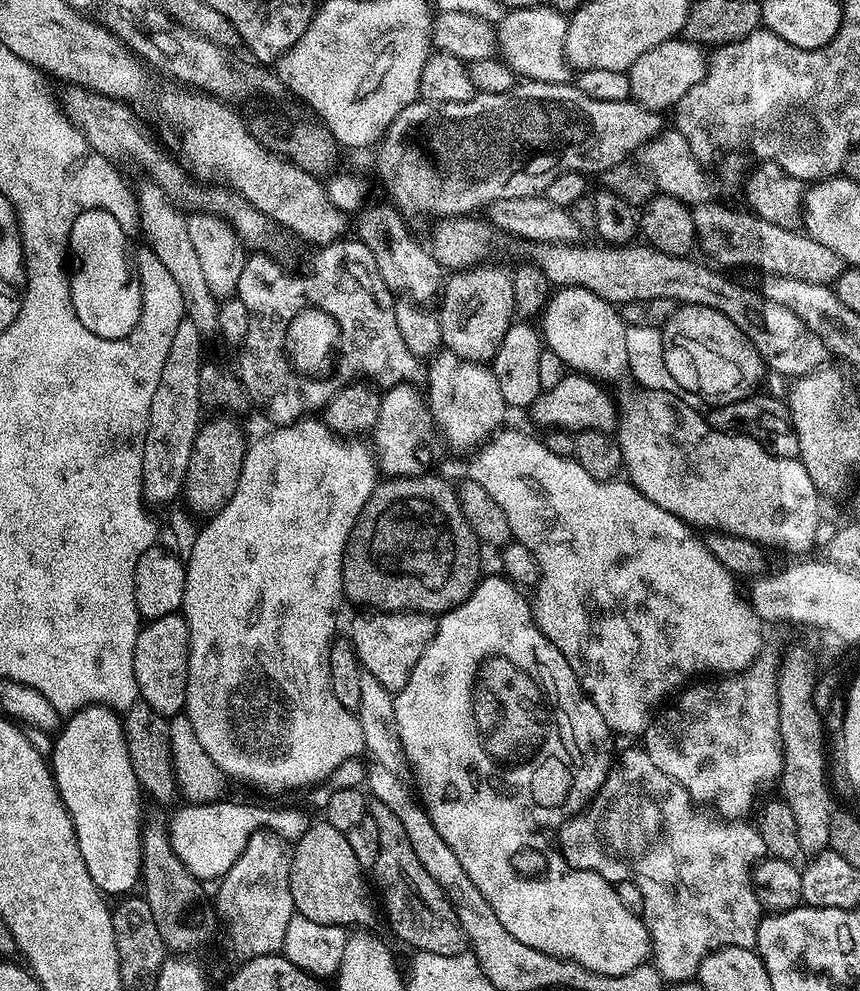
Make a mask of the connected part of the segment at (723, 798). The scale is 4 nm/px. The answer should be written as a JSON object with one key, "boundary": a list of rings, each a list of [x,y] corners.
{"boundary":[[[753,663],[741,672],[709,679],[712,680],[709,684],[693,683],[685,687],[675,697],[676,704],[670,705],[665,712],[657,711],[642,733],[642,747],[650,754],[650,762],[654,762],[662,774],[674,778],[693,802],[700,806],[713,804],[717,808],[715,811],[729,822],[739,821],[747,817],[744,815],[748,811],[753,811],[756,795],[779,781],[784,765],[784,742],[778,731],[778,672],[775,667],[760,663]]]}

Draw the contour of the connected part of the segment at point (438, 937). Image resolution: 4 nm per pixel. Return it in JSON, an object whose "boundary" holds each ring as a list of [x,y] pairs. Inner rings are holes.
{"boundary":[[[373,798],[368,801],[368,815],[374,818],[374,823],[378,826],[380,847],[374,869],[374,884],[378,889],[379,899],[384,899],[384,908],[388,911],[388,920],[392,923],[397,938],[405,940],[416,952],[458,954],[465,951],[466,939],[462,926],[459,925],[442,887],[438,886],[434,878],[430,878],[425,867],[418,862],[401,820],[395,817],[384,802]]]}

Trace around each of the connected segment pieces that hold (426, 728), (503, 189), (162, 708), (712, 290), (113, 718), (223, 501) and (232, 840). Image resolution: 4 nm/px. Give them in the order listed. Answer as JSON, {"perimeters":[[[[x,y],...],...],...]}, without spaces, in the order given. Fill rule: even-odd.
{"perimeters":[[[[503,575],[484,576],[470,594],[470,598],[466,598],[466,602],[439,617],[436,636],[426,646],[417,664],[452,664],[452,668],[464,668],[464,676],[456,672],[456,700],[452,700],[456,708],[452,708],[452,716],[476,716],[476,720],[472,720],[472,724],[468,724],[468,720],[460,720],[460,724],[456,724],[452,716],[448,716],[448,720],[440,720],[444,712],[432,712],[432,708],[440,708],[440,704],[436,704],[436,696],[424,696],[424,700],[416,696],[416,708],[420,708],[420,748],[408,748],[404,755],[410,768],[416,771],[414,784],[418,789],[418,799],[428,812],[435,829],[447,846],[450,846],[458,862],[462,862],[463,869],[469,874],[474,886],[478,886],[486,901],[490,902],[491,909],[498,914],[498,919],[506,926],[506,930],[520,942],[541,951],[542,954],[576,962],[590,972],[622,975],[649,959],[652,940],[648,937],[648,925],[638,922],[637,913],[621,908],[615,883],[611,879],[608,881],[609,877],[605,873],[594,872],[591,868],[571,868],[563,852],[554,843],[553,836],[553,833],[568,820],[583,813],[588,807],[588,801],[602,786],[614,759],[614,751],[612,752],[614,736],[606,726],[602,714],[598,714],[598,706],[594,706],[591,698],[580,689],[578,678],[574,670],[570,670],[570,662],[562,654],[562,650],[558,650],[558,646],[554,646],[554,642],[550,642],[550,638],[542,634],[536,619],[532,616],[529,597],[523,596],[520,592],[523,591]]],[[[524,80],[512,85],[508,92],[502,94],[486,94],[477,92],[476,95],[468,100],[450,100],[447,102],[437,102],[435,100],[417,99],[415,102],[406,106],[394,118],[394,122],[389,126],[387,132],[382,137],[384,149],[380,152],[380,174],[388,184],[388,188],[395,201],[401,209],[409,208],[412,212],[430,212],[432,214],[440,213],[440,216],[467,216],[475,213],[475,208],[480,210],[487,209],[493,200],[498,198],[526,198],[527,196],[539,196],[544,193],[546,186],[558,178],[558,174],[567,172],[583,172],[585,174],[599,174],[610,170],[610,166],[618,166],[629,159],[631,152],[636,153],[641,146],[652,140],[653,137],[660,135],[662,125],[661,113],[652,112],[649,108],[642,108],[639,104],[631,99],[622,102],[598,102],[598,98],[589,98],[588,95],[582,94],[575,83],[551,84],[550,82],[538,82],[537,80]]],[[[179,611],[149,620],[140,629],[134,646],[134,678],[140,691],[139,699],[165,718],[183,713],[188,693],[188,655],[190,630]]],[[[603,242],[576,243],[537,243],[530,256],[531,263],[537,264],[554,286],[585,288],[598,294],[598,298],[617,306],[650,298],[670,298],[680,306],[708,305],[726,314],[726,318],[730,318],[734,326],[742,329],[747,334],[748,341],[758,350],[761,361],[767,367],[769,364],[780,376],[808,376],[829,363],[830,351],[827,345],[818,334],[804,325],[802,318],[798,318],[794,310],[766,298],[763,291],[756,289],[755,292],[754,289],[715,272],[720,270],[703,259],[692,260],[691,255],[662,254],[662,250],[647,242],[619,246]]],[[[89,704],[73,712],[63,721],[55,737],[50,767],[62,802],[72,819],[78,822],[80,849],[90,878],[94,878],[105,894],[131,893],[135,889],[132,887],[135,884],[137,887],[142,880],[142,789],[124,745],[121,717],[103,704]]],[[[216,414],[211,418],[213,420],[205,419],[197,430],[182,491],[182,500],[188,503],[187,511],[196,518],[214,517],[228,505],[242,474],[246,451],[244,432],[236,425],[239,423],[231,415]]],[[[221,798],[212,804],[185,803],[184,808],[170,816],[170,835],[174,854],[182,858],[186,870],[194,874],[201,882],[219,881],[238,862],[246,842],[256,832],[265,830],[278,834],[286,841],[295,842],[302,838],[313,823],[300,808],[267,808],[264,804],[243,804],[240,800]]]]}

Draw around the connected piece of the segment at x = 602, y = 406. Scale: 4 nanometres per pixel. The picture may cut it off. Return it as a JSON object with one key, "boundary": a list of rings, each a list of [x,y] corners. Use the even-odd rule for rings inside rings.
{"boundary":[[[566,374],[558,386],[541,390],[534,398],[530,415],[544,430],[563,430],[565,432],[606,432],[615,433],[618,419],[618,404],[605,385],[583,374]]]}

